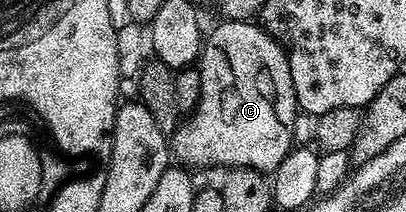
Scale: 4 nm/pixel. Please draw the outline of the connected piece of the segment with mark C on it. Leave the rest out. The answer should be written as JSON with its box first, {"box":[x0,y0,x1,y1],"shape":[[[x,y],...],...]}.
{"box":[171,20,299,174],"shape":[[[225,20],[214,30],[213,33],[204,37],[201,54],[199,57],[199,71],[201,74],[201,97],[197,103],[197,107],[188,113],[186,122],[178,123],[177,131],[171,136],[171,152],[174,157],[177,156],[182,165],[189,164],[225,164],[229,168],[254,168],[257,172],[272,174],[276,172],[279,162],[283,162],[285,155],[289,153],[289,149],[294,147],[293,140],[293,123],[299,117],[299,109],[297,107],[297,99],[295,98],[295,90],[291,82],[291,70],[289,69],[289,57],[285,54],[285,49],[261,27],[260,23],[250,22],[247,20]]]}

